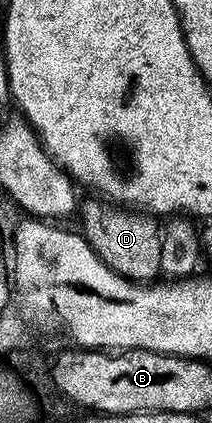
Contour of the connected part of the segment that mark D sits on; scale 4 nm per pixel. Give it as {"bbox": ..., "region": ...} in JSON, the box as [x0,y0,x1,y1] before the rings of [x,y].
{"bbox":[79,199,162,283],"region":[[[96,199],[79,206],[80,231],[88,244],[104,263],[116,274],[134,283],[153,282],[160,274],[162,231],[153,216],[140,211],[112,211],[103,213],[101,202]]]}

